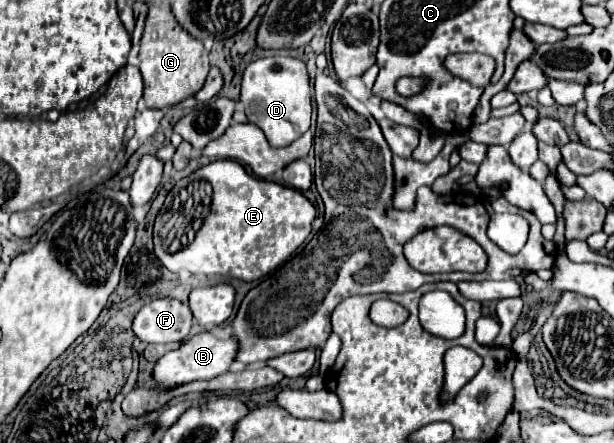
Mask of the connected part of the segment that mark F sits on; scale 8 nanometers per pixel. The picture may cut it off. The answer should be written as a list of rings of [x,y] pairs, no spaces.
[[[158,298],[146,304],[134,318],[134,334],[142,342],[170,344],[182,342],[192,326],[188,304],[176,298]]]

